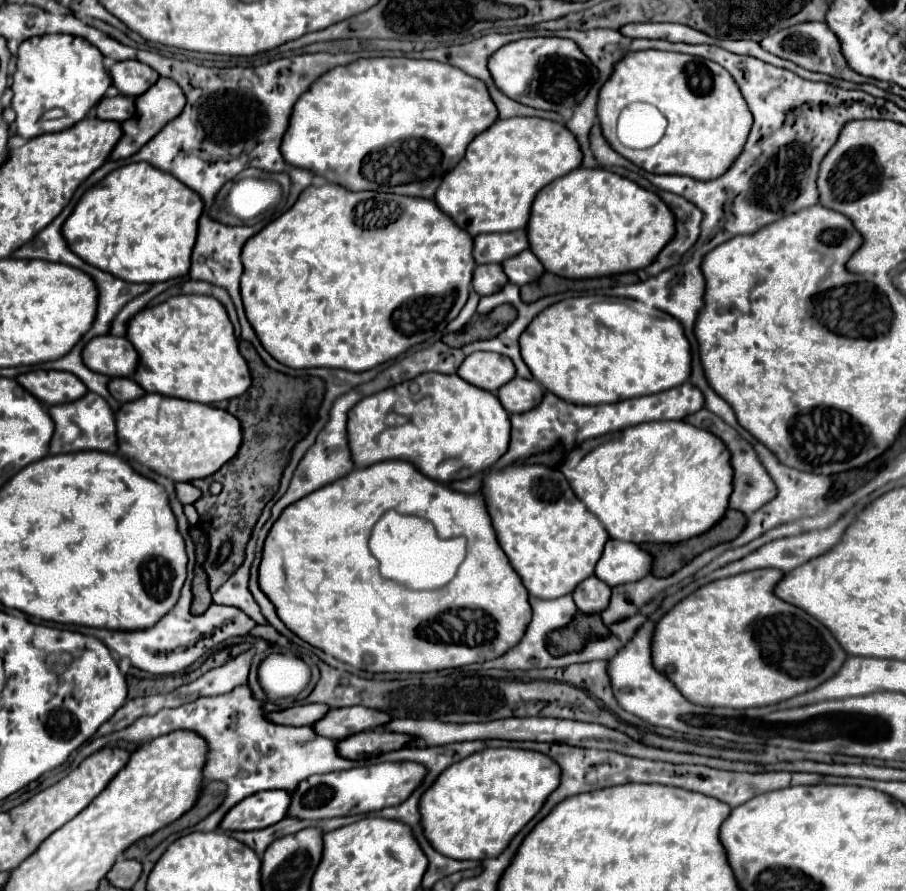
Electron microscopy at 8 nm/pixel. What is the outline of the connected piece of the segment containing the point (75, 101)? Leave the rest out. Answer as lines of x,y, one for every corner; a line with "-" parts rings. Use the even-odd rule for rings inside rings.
47,34
47,36
35,36
25,40
17,52
17,70
13,74
13,86
11,86
13,90
11,110
15,112
15,134
21,138
33,138
45,132
59,132
77,124
105,96
105,90
109,86
111,86
111,78
103,66
101,52
85,38
-
51,108
65,110
65,116
61,120
43,120
43,114

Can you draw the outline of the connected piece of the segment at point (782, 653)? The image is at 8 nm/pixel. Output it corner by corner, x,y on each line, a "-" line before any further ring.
773,568
741,572
709,582
677,602
675,608
663,614
663,618
655,624
651,642
655,670
665,674
689,702
727,708
777,704
831,678
841,668
841,662
845,662
847,654
837,644
833,634
821,626
821,622
811,618
801,608
777,600
773,588
781,576
783,572

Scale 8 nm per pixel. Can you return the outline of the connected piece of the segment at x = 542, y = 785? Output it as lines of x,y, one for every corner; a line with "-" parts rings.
487,748
445,768
419,800
423,834
431,846
455,860
485,860
501,854
501,848
539,812
545,798
559,786
559,766
541,752
517,748

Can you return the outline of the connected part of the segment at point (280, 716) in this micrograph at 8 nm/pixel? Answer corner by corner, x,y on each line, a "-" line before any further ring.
303,704
303,706
293,706
281,712
269,712
267,720
283,726
311,726
311,722
317,722
329,712
329,706
321,704

